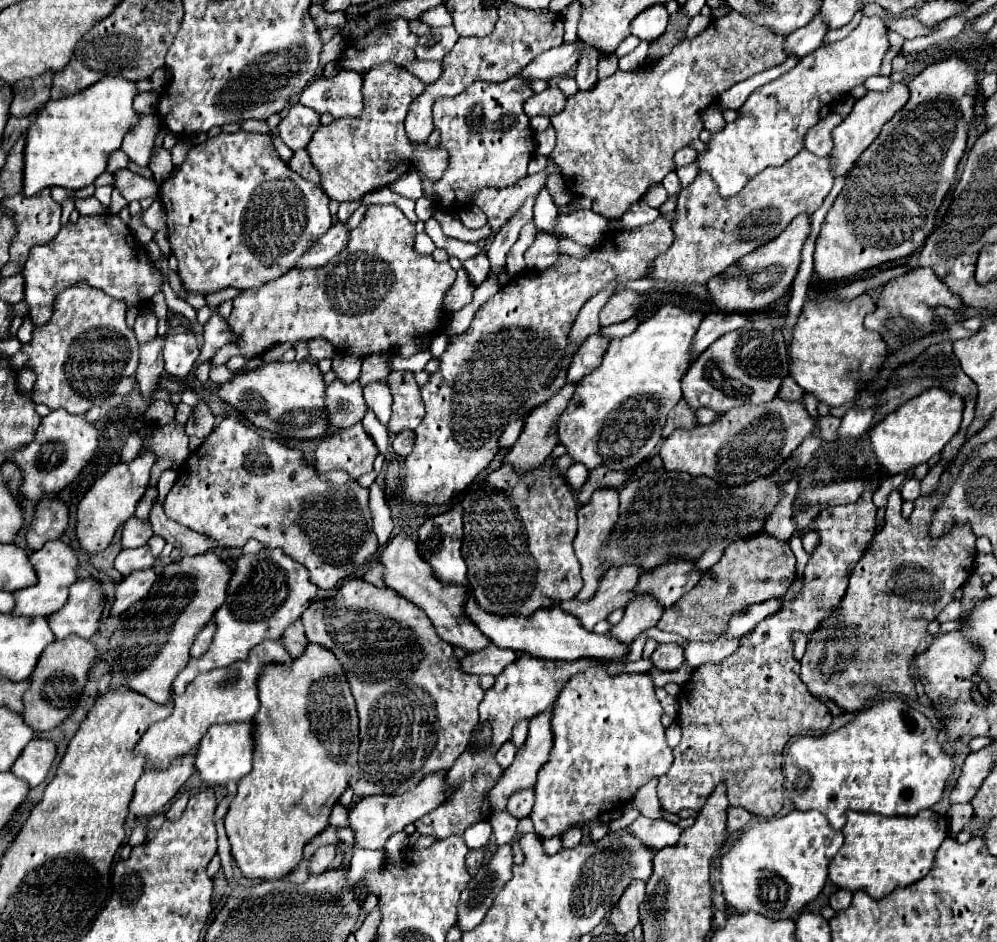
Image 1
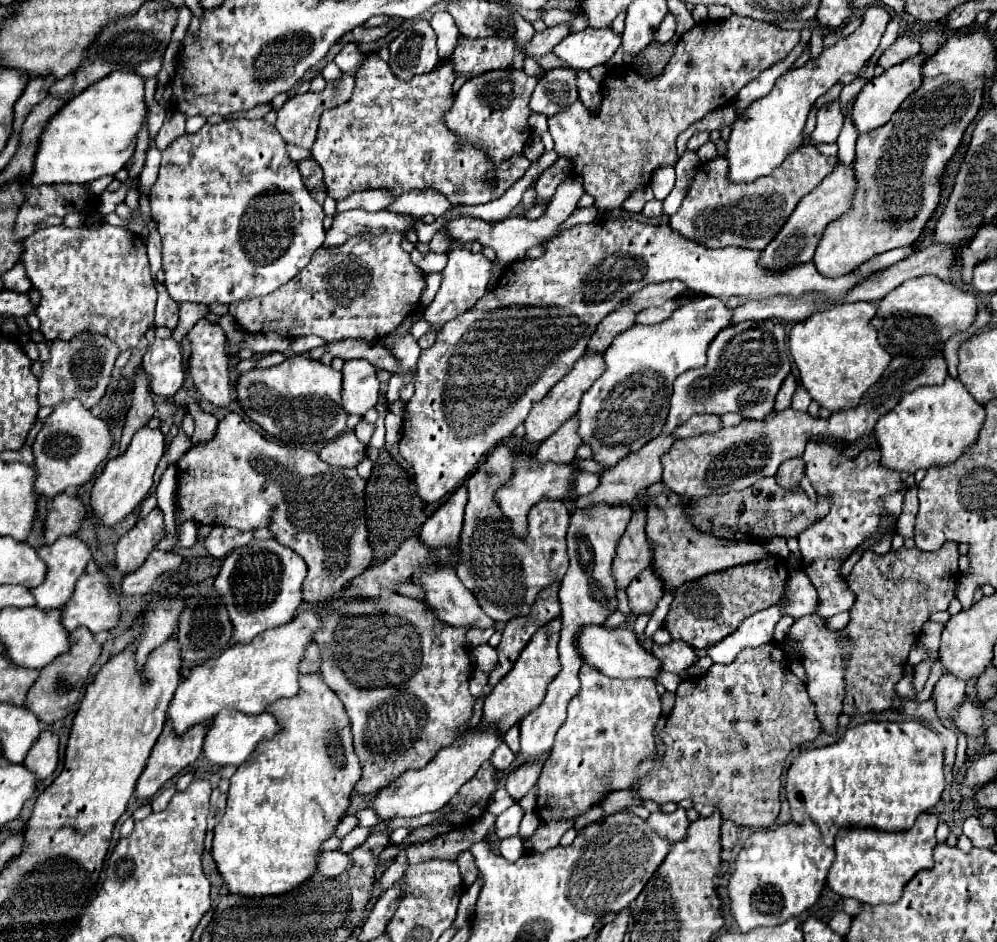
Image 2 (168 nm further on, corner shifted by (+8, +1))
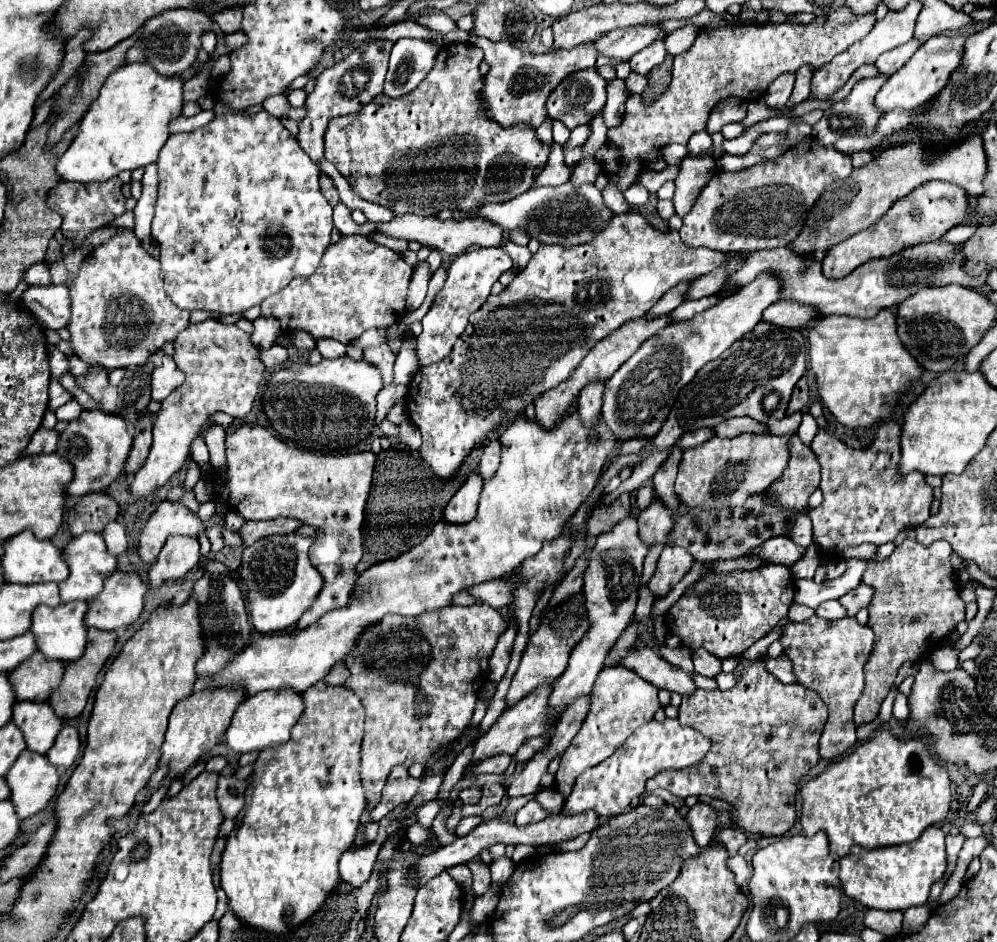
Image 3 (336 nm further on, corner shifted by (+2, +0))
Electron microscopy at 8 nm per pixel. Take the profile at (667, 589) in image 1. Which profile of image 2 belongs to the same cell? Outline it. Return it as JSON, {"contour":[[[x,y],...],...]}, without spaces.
{"contour":[[[664,482],[652,484],[648,488],[648,524],[646,534],[652,540],[654,546],[654,558],[652,566],[660,574],[660,578],[666,584],[666,590],[678,588],[680,584],[688,580],[696,580],[700,576],[706,576],[710,572],[720,572],[722,568],[734,568],[736,564],[752,564],[756,560],[764,560],[770,552],[758,544],[758,542],[746,542],[746,540],[718,540],[714,536],[696,532],[692,528],[692,522],[682,512],[682,498],[674,494],[670,488],[666,488]]]}

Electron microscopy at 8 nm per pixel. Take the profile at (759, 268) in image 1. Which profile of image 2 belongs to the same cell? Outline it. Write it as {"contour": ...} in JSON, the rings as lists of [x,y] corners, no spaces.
{"contour":[[[838,164],[836,170],[828,178],[824,178],[818,188],[814,188],[808,196],[804,196],[800,200],[800,204],[796,206],[796,210],[792,212],[788,222],[782,226],[778,236],[762,250],[760,264],[766,268],[774,268],[774,270],[786,270],[786,268],[792,268],[796,264],[810,262],[826,226],[830,222],[834,222],[836,218],[844,216],[852,208],[854,192],[856,192],[854,168]]]}

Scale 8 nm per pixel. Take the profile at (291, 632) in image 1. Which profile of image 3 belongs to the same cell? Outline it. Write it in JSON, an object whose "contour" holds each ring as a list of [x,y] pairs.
{"contour":[[[336,663],[326,675],[324,675],[324,681],[330,683],[330,685],[342,685],[346,681],[346,675],[348,675],[348,669],[344,663]]]}

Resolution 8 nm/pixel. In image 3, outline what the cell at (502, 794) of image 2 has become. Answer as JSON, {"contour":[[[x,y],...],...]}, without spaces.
{"contour":[[[545,789],[534,796],[536,800],[545,810],[549,813],[555,815],[559,814],[564,803],[562,795],[555,789]]]}

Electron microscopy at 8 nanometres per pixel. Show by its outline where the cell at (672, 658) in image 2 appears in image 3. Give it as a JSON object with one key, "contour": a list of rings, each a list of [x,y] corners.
{"contour":[[[694,649],[692,651],[692,661],[694,661],[694,671],[704,675],[704,677],[714,677],[718,675],[720,669],[720,659],[708,653],[706,649]]]}

